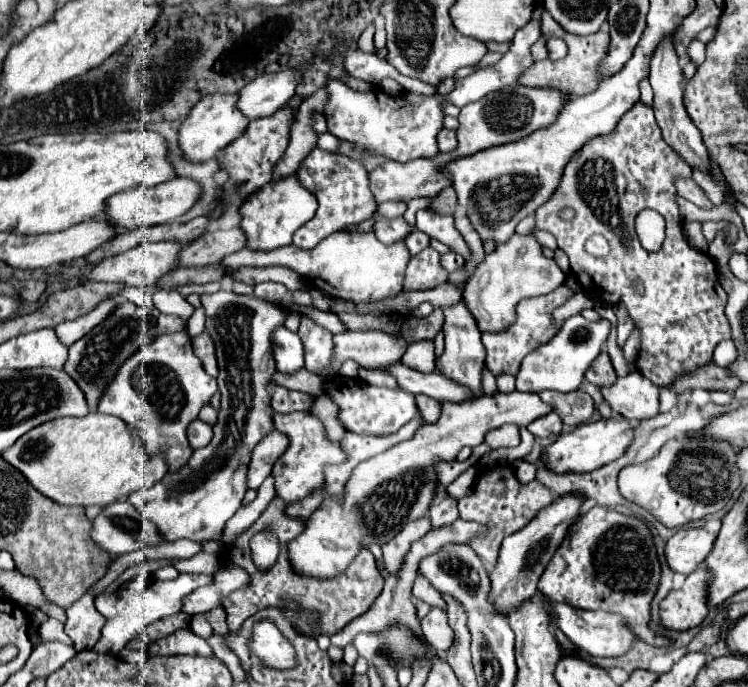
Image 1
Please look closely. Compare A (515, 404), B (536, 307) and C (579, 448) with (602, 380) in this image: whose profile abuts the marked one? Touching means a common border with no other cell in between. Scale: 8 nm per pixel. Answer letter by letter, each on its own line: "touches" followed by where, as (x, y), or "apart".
A: apart
B: apart
C: apart

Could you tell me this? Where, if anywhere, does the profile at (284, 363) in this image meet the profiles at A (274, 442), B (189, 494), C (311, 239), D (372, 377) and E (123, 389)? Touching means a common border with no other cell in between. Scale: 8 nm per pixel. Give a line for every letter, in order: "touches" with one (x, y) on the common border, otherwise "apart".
A: apart
B: touches (270, 345)
C: apart
D: apart
E: apart

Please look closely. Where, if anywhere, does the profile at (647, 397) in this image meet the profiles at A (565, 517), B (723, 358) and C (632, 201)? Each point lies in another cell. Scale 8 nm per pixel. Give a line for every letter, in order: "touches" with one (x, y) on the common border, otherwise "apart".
A: apart
B: apart
C: touches (647, 378)

